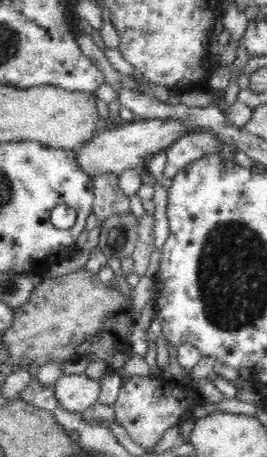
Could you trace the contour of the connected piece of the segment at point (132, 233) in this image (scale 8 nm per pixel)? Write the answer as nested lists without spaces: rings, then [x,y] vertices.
[[[132,211],[110,214],[101,222],[99,247],[107,258],[132,256],[138,240],[139,218]]]

